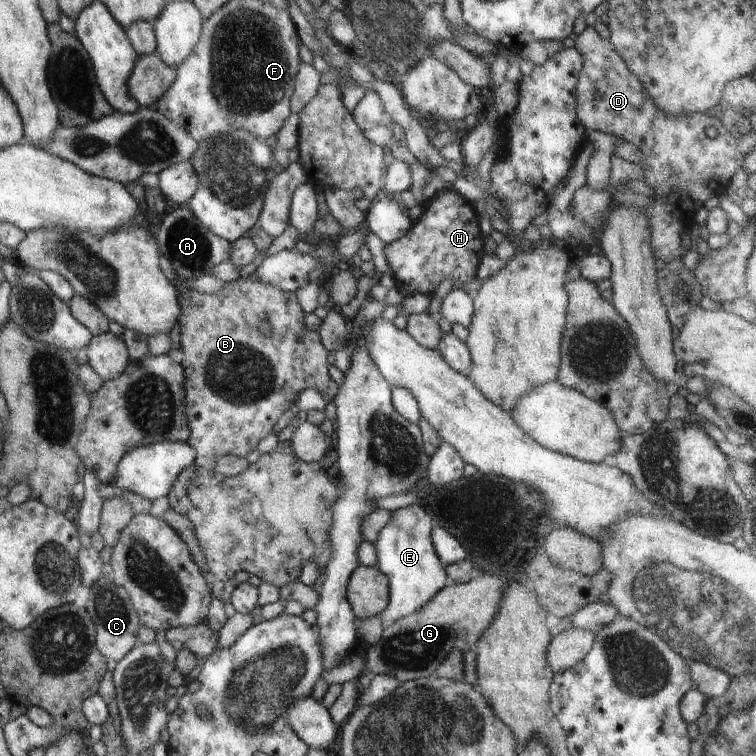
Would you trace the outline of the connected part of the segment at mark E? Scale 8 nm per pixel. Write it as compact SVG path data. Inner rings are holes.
M416 504L400 508L390 512L390 520L373 543L377 556L376 566L389 580L388 606L380 614L386 624L418 612L449 582L445 566L440 562L432 544L431 532L435 524L430 511L426 514L424 508Z

